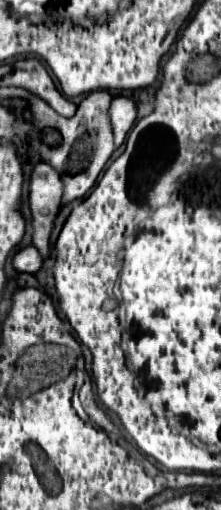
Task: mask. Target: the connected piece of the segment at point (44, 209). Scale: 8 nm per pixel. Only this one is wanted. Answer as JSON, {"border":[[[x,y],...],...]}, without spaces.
{"border":[[[36,164],[28,178],[28,206],[32,214],[32,244],[46,258],[50,230],[60,210],[62,180],[48,164]]]}

